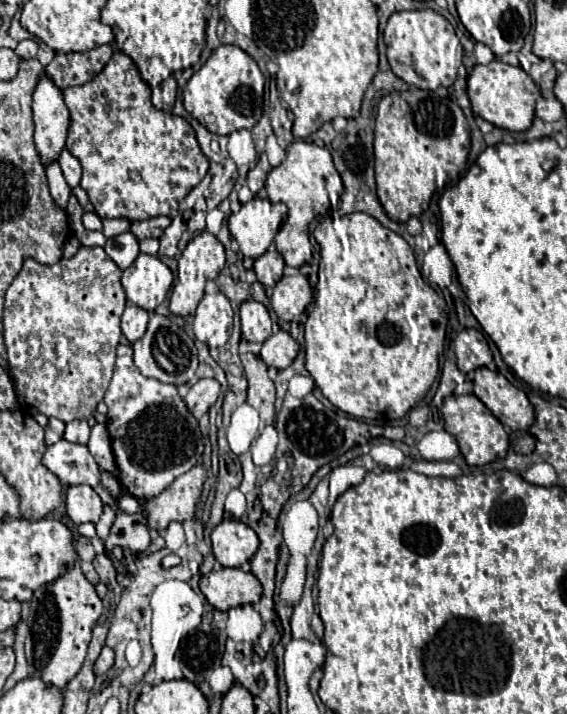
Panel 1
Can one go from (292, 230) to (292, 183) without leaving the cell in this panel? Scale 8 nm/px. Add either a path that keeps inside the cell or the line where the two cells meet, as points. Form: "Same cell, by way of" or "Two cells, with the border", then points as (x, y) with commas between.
Same cell, by way of (295, 208)

